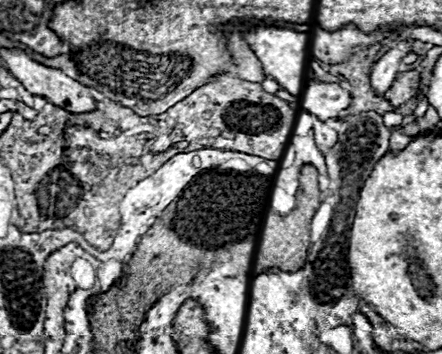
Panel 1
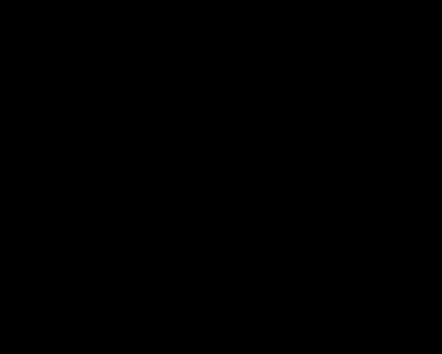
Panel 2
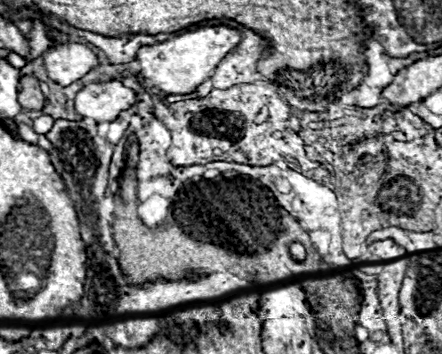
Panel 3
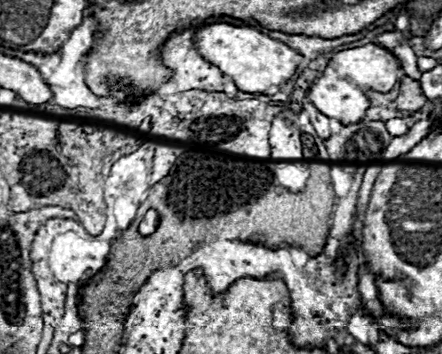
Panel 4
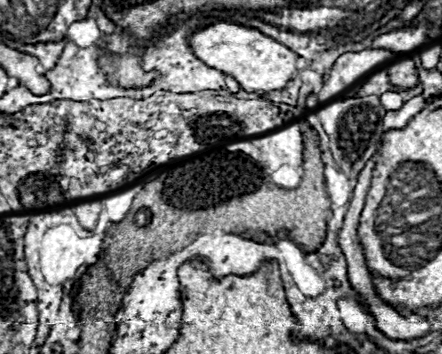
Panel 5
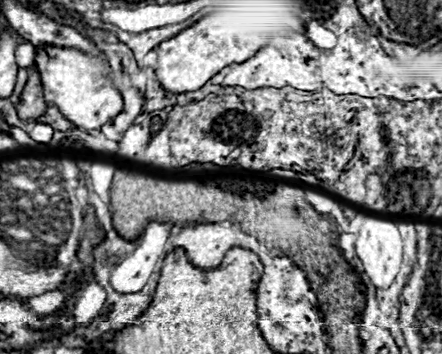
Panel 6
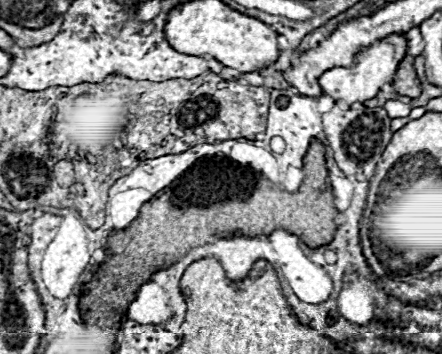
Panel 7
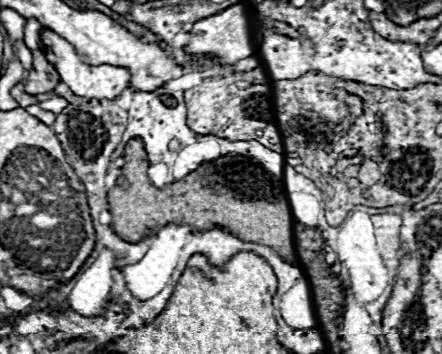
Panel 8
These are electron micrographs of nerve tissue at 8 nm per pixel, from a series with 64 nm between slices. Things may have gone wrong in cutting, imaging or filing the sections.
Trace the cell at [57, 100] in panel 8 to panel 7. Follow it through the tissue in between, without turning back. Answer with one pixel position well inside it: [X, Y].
[396, 109]

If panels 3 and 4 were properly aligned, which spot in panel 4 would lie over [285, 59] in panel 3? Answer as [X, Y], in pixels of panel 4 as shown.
[156, 63]

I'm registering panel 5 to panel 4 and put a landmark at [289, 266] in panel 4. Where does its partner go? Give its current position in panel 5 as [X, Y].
[285, 267]

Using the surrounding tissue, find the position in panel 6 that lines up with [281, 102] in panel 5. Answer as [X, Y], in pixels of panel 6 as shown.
[162, 110]

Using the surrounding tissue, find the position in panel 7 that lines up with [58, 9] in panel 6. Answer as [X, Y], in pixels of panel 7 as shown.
[382, 2]

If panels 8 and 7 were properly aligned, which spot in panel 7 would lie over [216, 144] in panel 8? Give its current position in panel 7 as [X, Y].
[235, 145]

